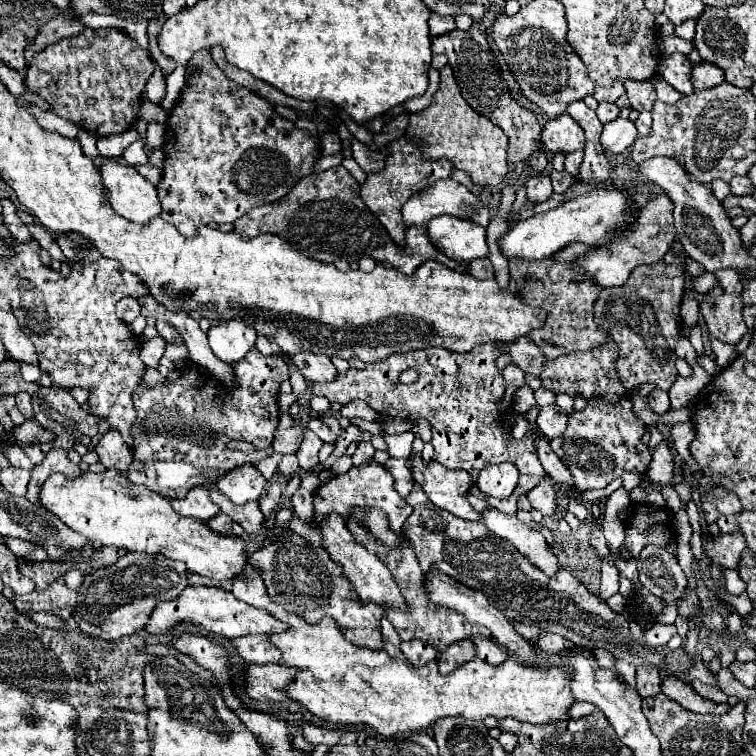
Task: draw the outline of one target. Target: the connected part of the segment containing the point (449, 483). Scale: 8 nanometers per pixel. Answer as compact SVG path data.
M417 455L413 457L413 479L423 487L433 505L447 509L461 519L481 521L481 513L477 513L467 501L467 493L473 485L469 473L449 471L443 465L437 465L437 461L425 465L421 455Z

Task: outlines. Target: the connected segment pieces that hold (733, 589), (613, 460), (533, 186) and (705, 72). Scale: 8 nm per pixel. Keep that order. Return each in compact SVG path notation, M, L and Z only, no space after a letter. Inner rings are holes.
M723 569L721 575L723 575L723 585L725 585L725 591L727 593L731 593L731 595L745 593L745 587L741 585L741 579L737 577L737 571L735 569Z
M593 395L583 411L577 411L577 423L569 423L561 437L549 441L551 449L567 465L575 477L579 491L603 489L625 471L643 475L651 463L649 445L643 445L641 437L647 433L647 425L635 415L631 397L621 397L617 403L607 405L601 395Z
M533 175L527 181L527 199L529 203L543 203L553 195L551 179L547 175Z
M699 63L693 67L693 73L691 73L691 83L695 89L711 89L711 87L717 87L725 81L725 75L721 73L721 69L717 69L715 65L705 65L705 63Z

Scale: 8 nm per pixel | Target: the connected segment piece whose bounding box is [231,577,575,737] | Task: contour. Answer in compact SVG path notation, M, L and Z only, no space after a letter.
M249 577L249 581L233 581L231 593L239 601L245 601L257 609L265 609L267 613L271 613L273 617L277 617L279 621L289 625L287 631L269 635L271 645L275 645L281 651L281 665L295 667L299 671L293 677L293 683L289 683L285 687L285 693L291 701L299 703L305 711L309 711L311 715L315 715L321 721L327 721L333 725L367 725L367 727L375 729L379 735L391 737L391 735L403 735L403 733L427 729L437 719L443 719L449 715L475 719L475 721L483 721L485 717L495 717L495 719L513 717L517 721L533 723L533 725L571 719L569 709L575 703L575 697L571 693L573 675L571 675L569 667L563 663L551 663L551 661L525 663L525 661L519 661L517 657L509 657L501 665L489 665L489 663L475 657L475 661L463 663L455 671L451 671L449 675L443 677L437 671L437 661L431 661L423 667L413 667L403 657L403 653L391 657L383 649L371 651L371 649L357 647L357 645L349 643L343 637L343 631L337 625L337 621L329 615L323 617L319 623L311 625L311 623L303 621L299 615L281 609L281 605L273 603L271 597L267 595L267 589L265 589L265 583L261 577Z

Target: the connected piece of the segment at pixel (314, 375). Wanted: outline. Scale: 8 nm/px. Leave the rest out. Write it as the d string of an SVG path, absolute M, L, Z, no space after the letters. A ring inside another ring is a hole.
M301 351L301 353L295 353L291 359L307 381L323 383L323 381L333 381L333 377L337 375L337 369L333 367L333 363L327 355Z

